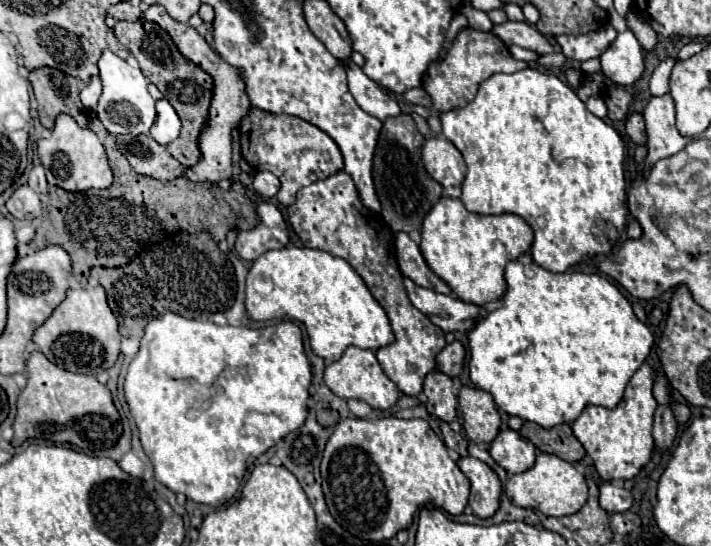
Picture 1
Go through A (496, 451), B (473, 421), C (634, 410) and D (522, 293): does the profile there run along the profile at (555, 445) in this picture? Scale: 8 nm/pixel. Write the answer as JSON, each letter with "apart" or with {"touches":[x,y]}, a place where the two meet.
{"A":{"touches":[528,439]},"B":"apart","C":{"touches":[578,440]},"D":{"touches":[544,427]}}

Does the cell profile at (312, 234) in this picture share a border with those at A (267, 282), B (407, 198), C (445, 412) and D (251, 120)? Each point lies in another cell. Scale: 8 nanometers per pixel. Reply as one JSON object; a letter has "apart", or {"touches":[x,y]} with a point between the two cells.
{"A":{"touches":[365,285]},"B":{"touches":[386,223]},"C":{"touches":[425,378]},"D":{"touches":[312,183]}}

